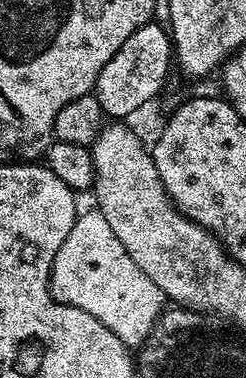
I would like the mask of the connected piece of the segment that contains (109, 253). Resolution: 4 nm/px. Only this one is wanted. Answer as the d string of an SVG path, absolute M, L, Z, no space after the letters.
M90 207L86 213L85 210L78 212L77 222L71 227L67 239L63 239L63 247L59 247L51 262L49 287L55 300L62 301L64 305L77 305L89 315L95 315L95 319L99 319L103 327L110 329L123 344L141 347L148 342L145 340L150 340L149 324L153 322L153 314L160 304L158 291L138 272L137 266L129 261L129 257L126 257L119 235L115 235L111 223L102 215L100 209Z

